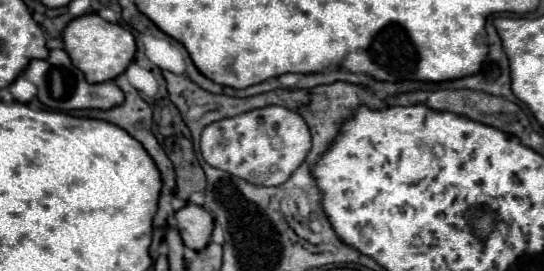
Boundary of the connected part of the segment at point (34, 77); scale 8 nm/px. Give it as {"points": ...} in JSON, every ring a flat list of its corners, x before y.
{"points":[[50,50,46,60,32,60,28,64,28,68,24,70,24,78,28,78,30,82,36,84,38,100,44,106,48,106,52,110,60,110,60,112,82,110,82,108,106,110,106,108,114,108,114,106,122,104,122,100,124,100,124,92,112,80,102,82,102,84,86,82,82,72,72,64,70,56,64,50]]}

